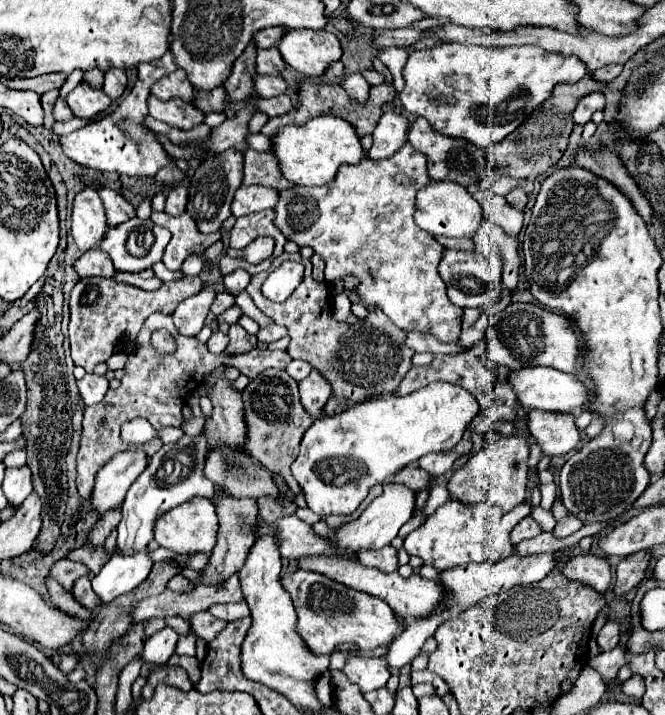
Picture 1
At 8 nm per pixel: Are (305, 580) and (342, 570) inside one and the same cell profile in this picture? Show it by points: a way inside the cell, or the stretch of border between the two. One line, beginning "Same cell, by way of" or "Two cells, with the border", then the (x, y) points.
Two cells, with the border (299, 570), (303, 569), (320, 573), (320, 575), (328, 576), (343, 586), (350, 587), (350, 589), (382, 599), (392, 608), (395, 614)

